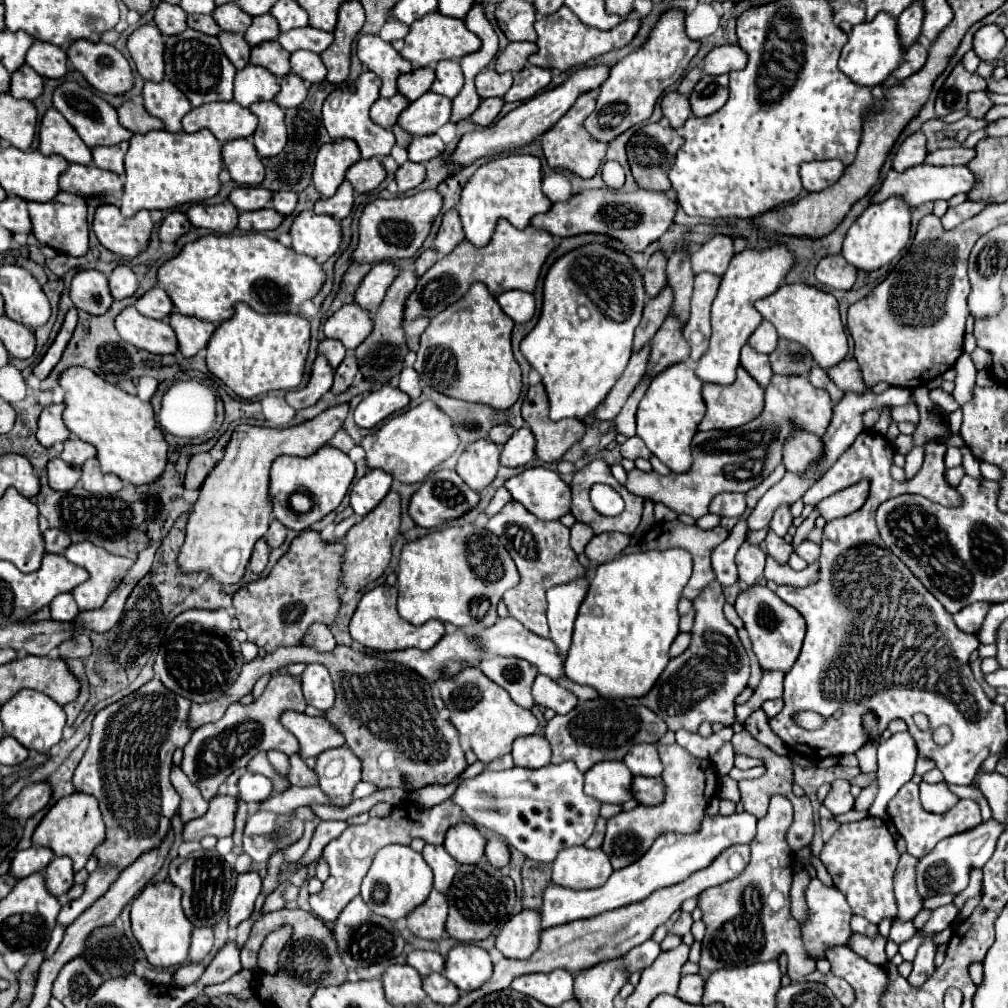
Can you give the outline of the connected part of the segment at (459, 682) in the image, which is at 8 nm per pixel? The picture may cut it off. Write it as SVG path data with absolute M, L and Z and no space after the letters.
M468 668L462 670L456 678L440 680L436 682L442 700L450 708L450 722L456 726L456 730L470 740L470 748L476 754L476 758L484 764L492 762L494 758L500 758L510 752L512 742L518 736L528 736L538 730L538 720L530 710L518 708L510 694L488 680L480 668Z

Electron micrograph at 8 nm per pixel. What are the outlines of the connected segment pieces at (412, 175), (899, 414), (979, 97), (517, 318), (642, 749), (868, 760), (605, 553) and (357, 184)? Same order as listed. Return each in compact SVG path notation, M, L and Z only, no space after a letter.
M404 162L398 170L396 170L396 184L400 192L408 192L412 188L416 188L418 184L422 184L426 178L426 170L424 164L414 164L414 162Z
M914 396L910 398L910 402L906 406L894 408L894 422L912 422L914 426L918 426L920 412L918 412L918 404L916 404Z
M988 90L968 94L968 116L976 118L976 120L982 120L992 106L994 106L994 102L990 100Z
M508 290L500 294L498 304L514 322L528 322L536 312L534 296L522 290Z
M638 744L628 750L624 764L630 768L630 772L644 774L644 776L660 776L662 774L662 762L658 758L658 750L654 744Z
M878 742L864 746L864 750L860 750L860 752L856 754L858 760L860 760L860 770L862 770L864 774L876 772L876 748L878 748Z
M606 532L606 534L594 536L588 542L586 556L596 564L604 564L604 562L610 562L616 556L620 556L628 544L630 544L630 536L626 536L622 532Z
M378 158L360 160L354 166L350 166L346 172L346 180L354 186L354 190L358 194L364 194L364 192L378 188L384 178L386 178L386 170Z

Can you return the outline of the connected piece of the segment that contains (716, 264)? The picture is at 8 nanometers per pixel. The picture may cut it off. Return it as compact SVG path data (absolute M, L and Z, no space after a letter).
M720 236L720 238L710 238L702 246L699 246L696 252L690 256L692 262L692 272L712 272L716 276L722 276L724 270L728 268L728 262L734 256L732 248L732 238Z

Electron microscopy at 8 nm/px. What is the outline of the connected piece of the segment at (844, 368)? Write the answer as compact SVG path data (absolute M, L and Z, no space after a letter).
M854 358L852 360L842 360L832 370L828 368L828 376L844 392L848 392L848 390L852 390L852 392L864 392L866 390L864 382L862 382L860 368L858 368L858 362Z

